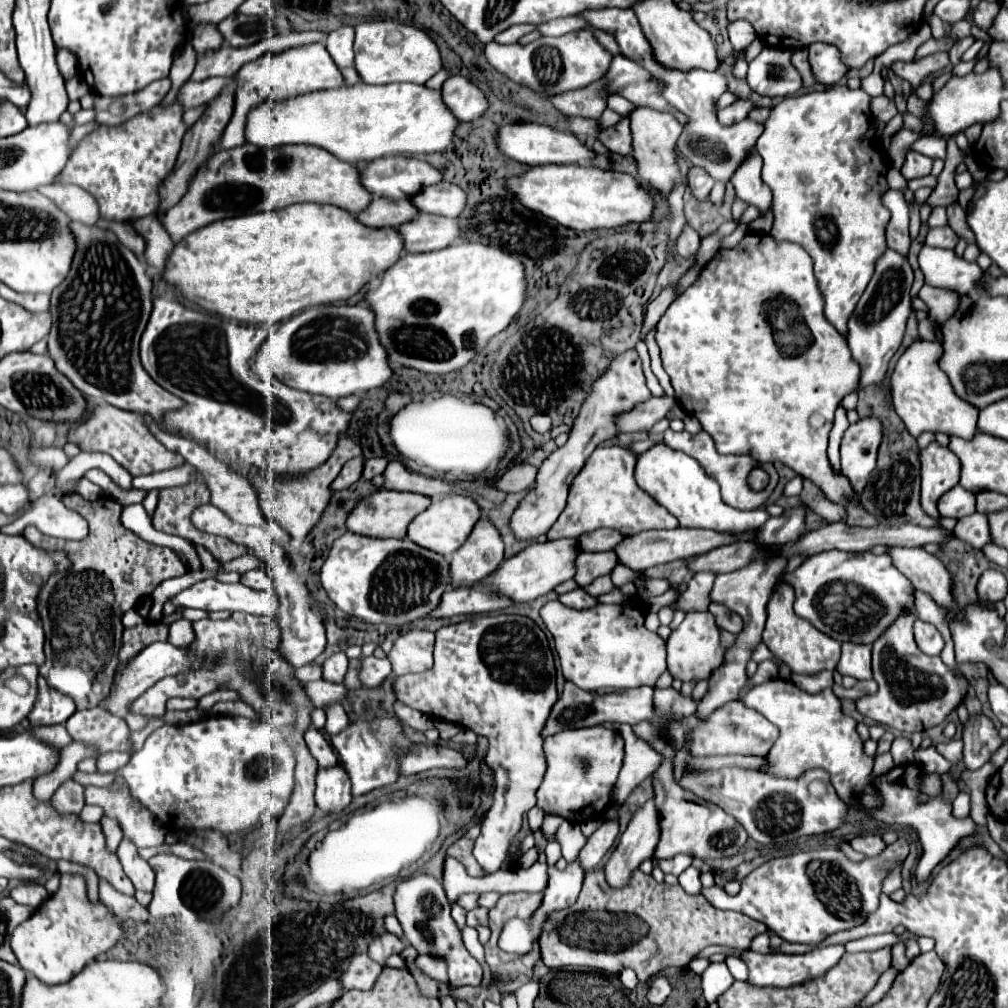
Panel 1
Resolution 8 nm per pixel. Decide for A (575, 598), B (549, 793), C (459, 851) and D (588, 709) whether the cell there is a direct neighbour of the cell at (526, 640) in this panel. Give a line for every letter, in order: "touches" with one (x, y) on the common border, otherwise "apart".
A: apart
B: touches (543, 773)
C: touches (473, 853)
D: touches (547, 717)

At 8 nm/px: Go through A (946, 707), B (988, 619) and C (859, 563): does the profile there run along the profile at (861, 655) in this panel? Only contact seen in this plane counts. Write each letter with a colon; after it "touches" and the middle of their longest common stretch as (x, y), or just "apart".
A: touches (870, 662)
B: apart
C: touches (856, 643)

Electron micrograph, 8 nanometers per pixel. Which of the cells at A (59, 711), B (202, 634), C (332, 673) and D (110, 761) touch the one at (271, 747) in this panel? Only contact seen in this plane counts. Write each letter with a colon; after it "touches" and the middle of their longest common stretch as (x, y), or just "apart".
A: apart
B: touches (294, 775)
C: apart
D: touches (118, 770)

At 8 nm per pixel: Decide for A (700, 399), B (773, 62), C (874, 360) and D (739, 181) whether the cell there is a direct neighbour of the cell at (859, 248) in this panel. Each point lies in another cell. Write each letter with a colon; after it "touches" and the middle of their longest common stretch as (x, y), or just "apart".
A: touches (815, 278)
B: touches (790, 95)
C: touches (863, 291)
D: touches (761, 177)

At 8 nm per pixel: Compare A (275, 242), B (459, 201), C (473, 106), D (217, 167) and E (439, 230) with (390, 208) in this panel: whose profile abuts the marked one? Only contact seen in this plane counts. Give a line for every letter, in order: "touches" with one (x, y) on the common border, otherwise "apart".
A: touches (370, 226)
B: touches (413, 206)
C: apart
D: touches (364, 208)
E: touches (406, 220)

